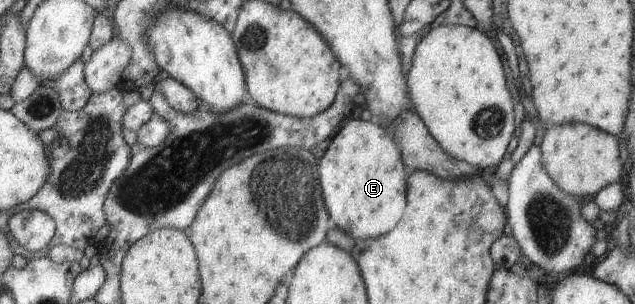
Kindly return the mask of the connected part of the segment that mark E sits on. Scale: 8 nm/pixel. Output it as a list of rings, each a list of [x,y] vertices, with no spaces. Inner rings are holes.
[[[352,119],[338,129],[338,133],[332,137],[324,154],[317,161],[317,183],[320,184],[328,215],[338,229],[351,235],[354,240],[378,237],[378,235],[390,231],[396,225],[400,213],[404,211],[407,177],[404,174],[401,153],[393,138],[390,130],[376,121]]]

